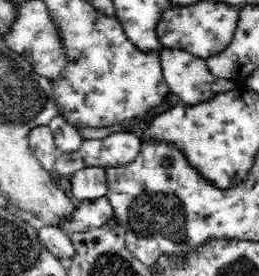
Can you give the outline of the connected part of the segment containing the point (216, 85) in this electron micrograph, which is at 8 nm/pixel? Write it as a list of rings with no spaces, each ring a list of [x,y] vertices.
[[[163,48],[158,56],[170,92],[180,96],[184,104],[199,104],[238,87],[232,80],[217,78],[209,70],[206,59],[189,52]]]

